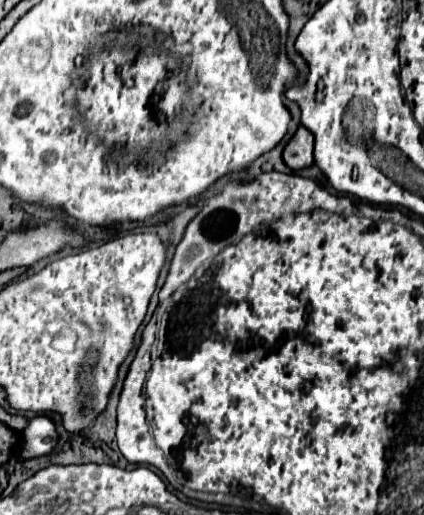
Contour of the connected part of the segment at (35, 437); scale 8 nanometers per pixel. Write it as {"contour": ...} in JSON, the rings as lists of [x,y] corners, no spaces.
{"contour":[[[36,416],[22,432],[22,458],[36,458],[54,452],[58,444],[56,422],[48,416]]]}

